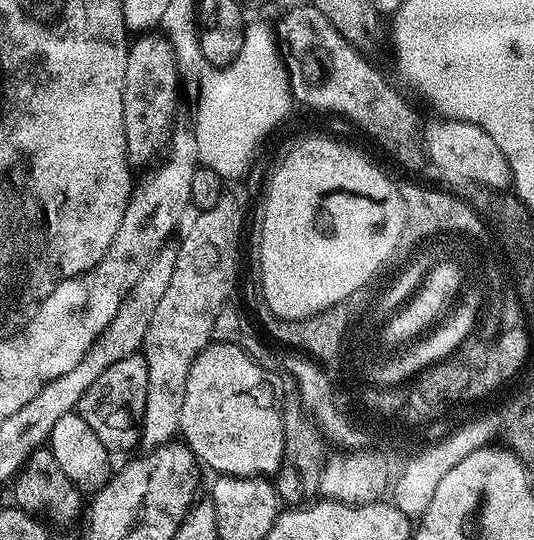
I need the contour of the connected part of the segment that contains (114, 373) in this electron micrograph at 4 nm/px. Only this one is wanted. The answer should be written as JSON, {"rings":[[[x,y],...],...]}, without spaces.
{"rings":[[[137,352],[118,360],[118,364],[110,364],[90,388],[84,393],[90,396],[86,412],[78,412],[90,428],[94,428],[94,436],[102,440],[102,444],[110,452],[130,452],[130,444],[141,445],[140,425],[146,412],[146,388],[148,387],[148,365],[143,353]]]}

